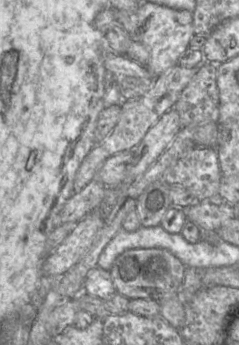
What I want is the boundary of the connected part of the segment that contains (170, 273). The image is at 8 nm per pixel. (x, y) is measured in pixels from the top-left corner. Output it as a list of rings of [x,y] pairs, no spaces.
[[[163,248],[130,249],[120,254],[114,261],[110,274],[116,293],[130,299],[162,300],[165,296],[179,293],[185,276],[185,265],[170,251]]]

